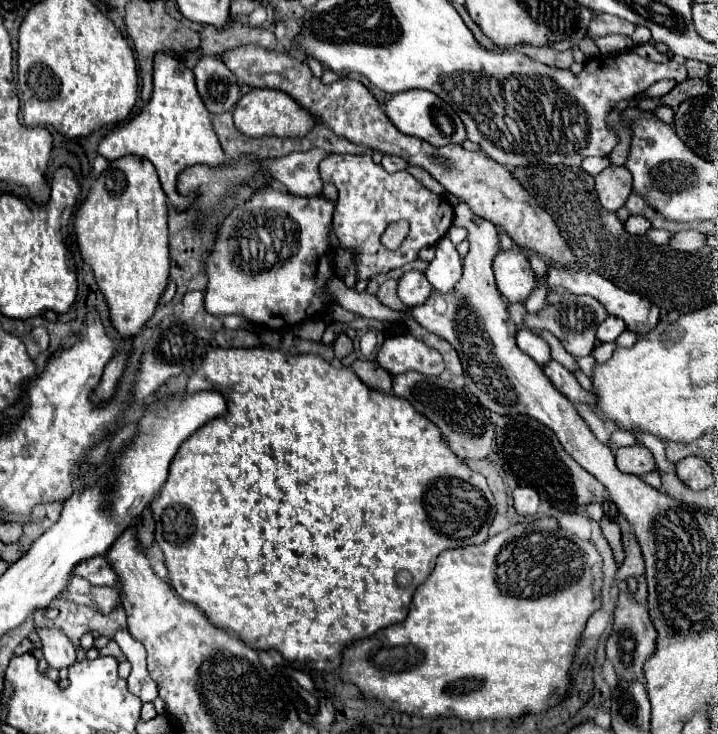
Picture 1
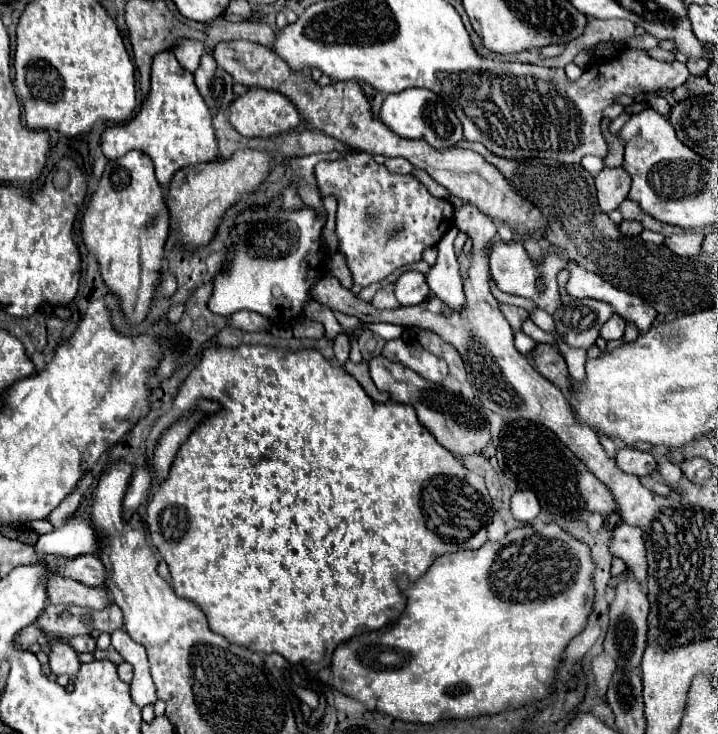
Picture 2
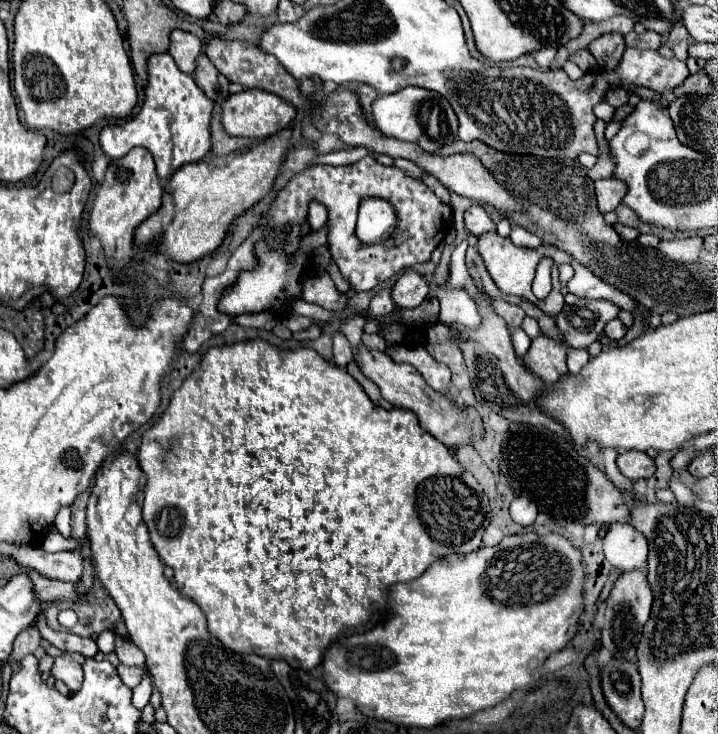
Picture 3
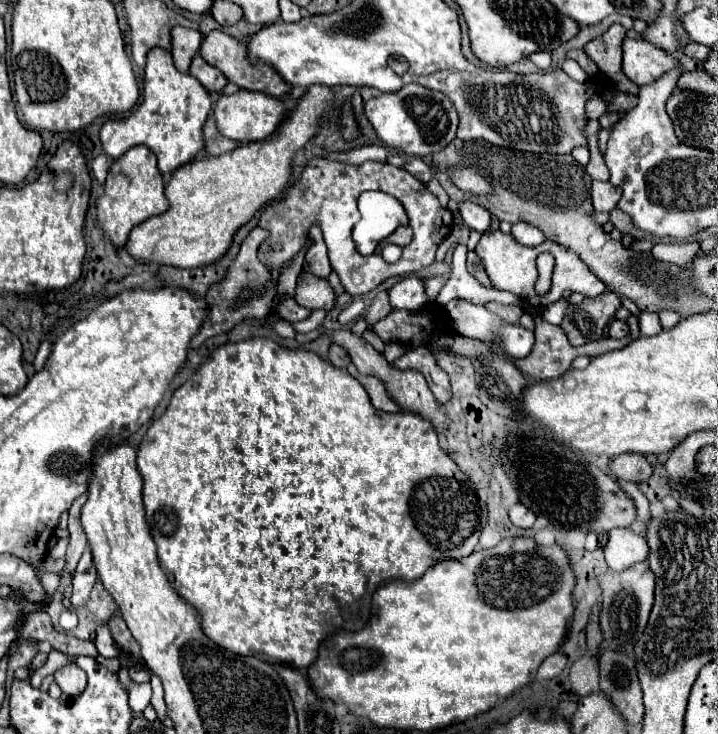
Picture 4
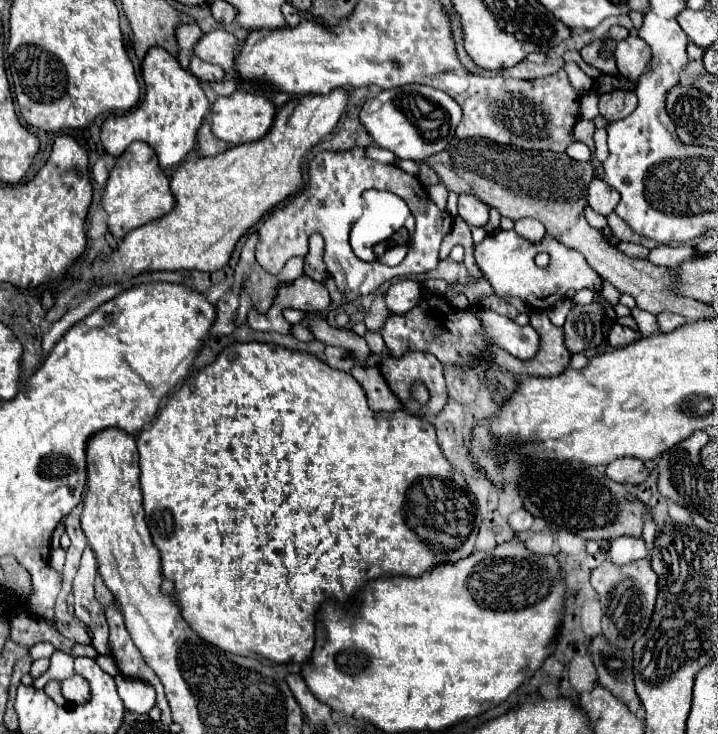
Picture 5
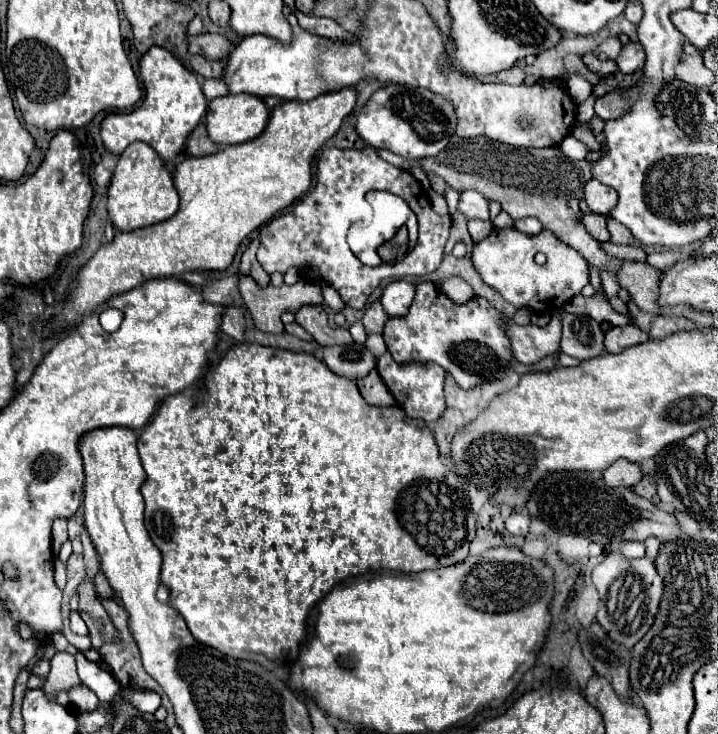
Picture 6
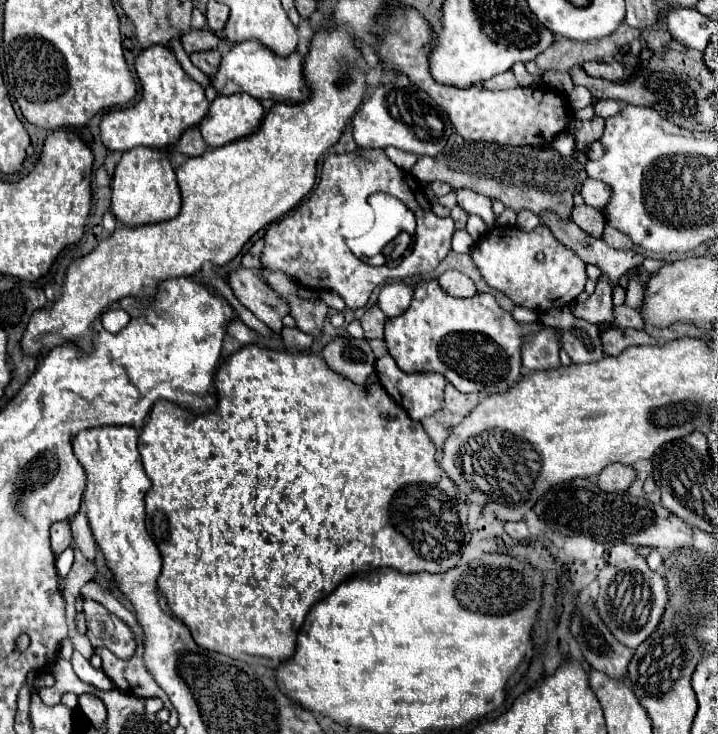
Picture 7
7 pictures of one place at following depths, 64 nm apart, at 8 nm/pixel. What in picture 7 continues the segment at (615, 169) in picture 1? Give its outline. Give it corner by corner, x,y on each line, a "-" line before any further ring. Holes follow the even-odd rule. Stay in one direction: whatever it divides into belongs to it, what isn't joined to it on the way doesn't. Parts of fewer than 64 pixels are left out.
586,178
584,184
582,184
582,188
580,188
580,194
582,194
582,198
584,198
584,202
588,206
604,210
606,202
610,198
610,188
604,182
600,182
600,180

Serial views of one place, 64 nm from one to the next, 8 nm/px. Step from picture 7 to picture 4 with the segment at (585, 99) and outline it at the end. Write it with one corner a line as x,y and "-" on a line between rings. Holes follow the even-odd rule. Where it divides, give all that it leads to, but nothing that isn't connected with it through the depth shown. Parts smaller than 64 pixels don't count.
566,60
566,62
562,64
562,70
564,70
572,80
576,80
576,82
582,82
582,84
590,82
588,74
586,74
586,72
582,72
582,70
580,70
580,66
578,66
574,60

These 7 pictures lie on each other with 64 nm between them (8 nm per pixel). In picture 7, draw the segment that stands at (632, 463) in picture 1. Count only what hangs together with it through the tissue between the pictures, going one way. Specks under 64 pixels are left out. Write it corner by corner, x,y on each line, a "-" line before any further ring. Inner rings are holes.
610,464
600,472
598,488
602,488
602,492
624,492
634,478
636,478
636,472
630,466

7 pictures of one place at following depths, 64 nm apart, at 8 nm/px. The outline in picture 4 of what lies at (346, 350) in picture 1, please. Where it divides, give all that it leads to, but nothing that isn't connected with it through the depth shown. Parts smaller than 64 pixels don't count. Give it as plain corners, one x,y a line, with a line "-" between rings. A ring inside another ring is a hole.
332,344
332,346
330,346
328,360
330,360
336,368
342,368
342,370
346,370
348,364
350,364
350,356
348,356
348,354
344,352
344,348
340,348
338,344

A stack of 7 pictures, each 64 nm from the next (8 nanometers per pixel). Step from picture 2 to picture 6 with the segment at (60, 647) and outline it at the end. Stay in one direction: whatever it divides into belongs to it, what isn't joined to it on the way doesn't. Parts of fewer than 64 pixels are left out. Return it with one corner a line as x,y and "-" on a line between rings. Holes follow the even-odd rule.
86,686
72,688
72,690
68,692
68,696
70,696
70,700
72,700
80,710
84,710
84,712
94,712
94,710
96,710
98,700
96,700
96,694
94,694
90,688
86,688

